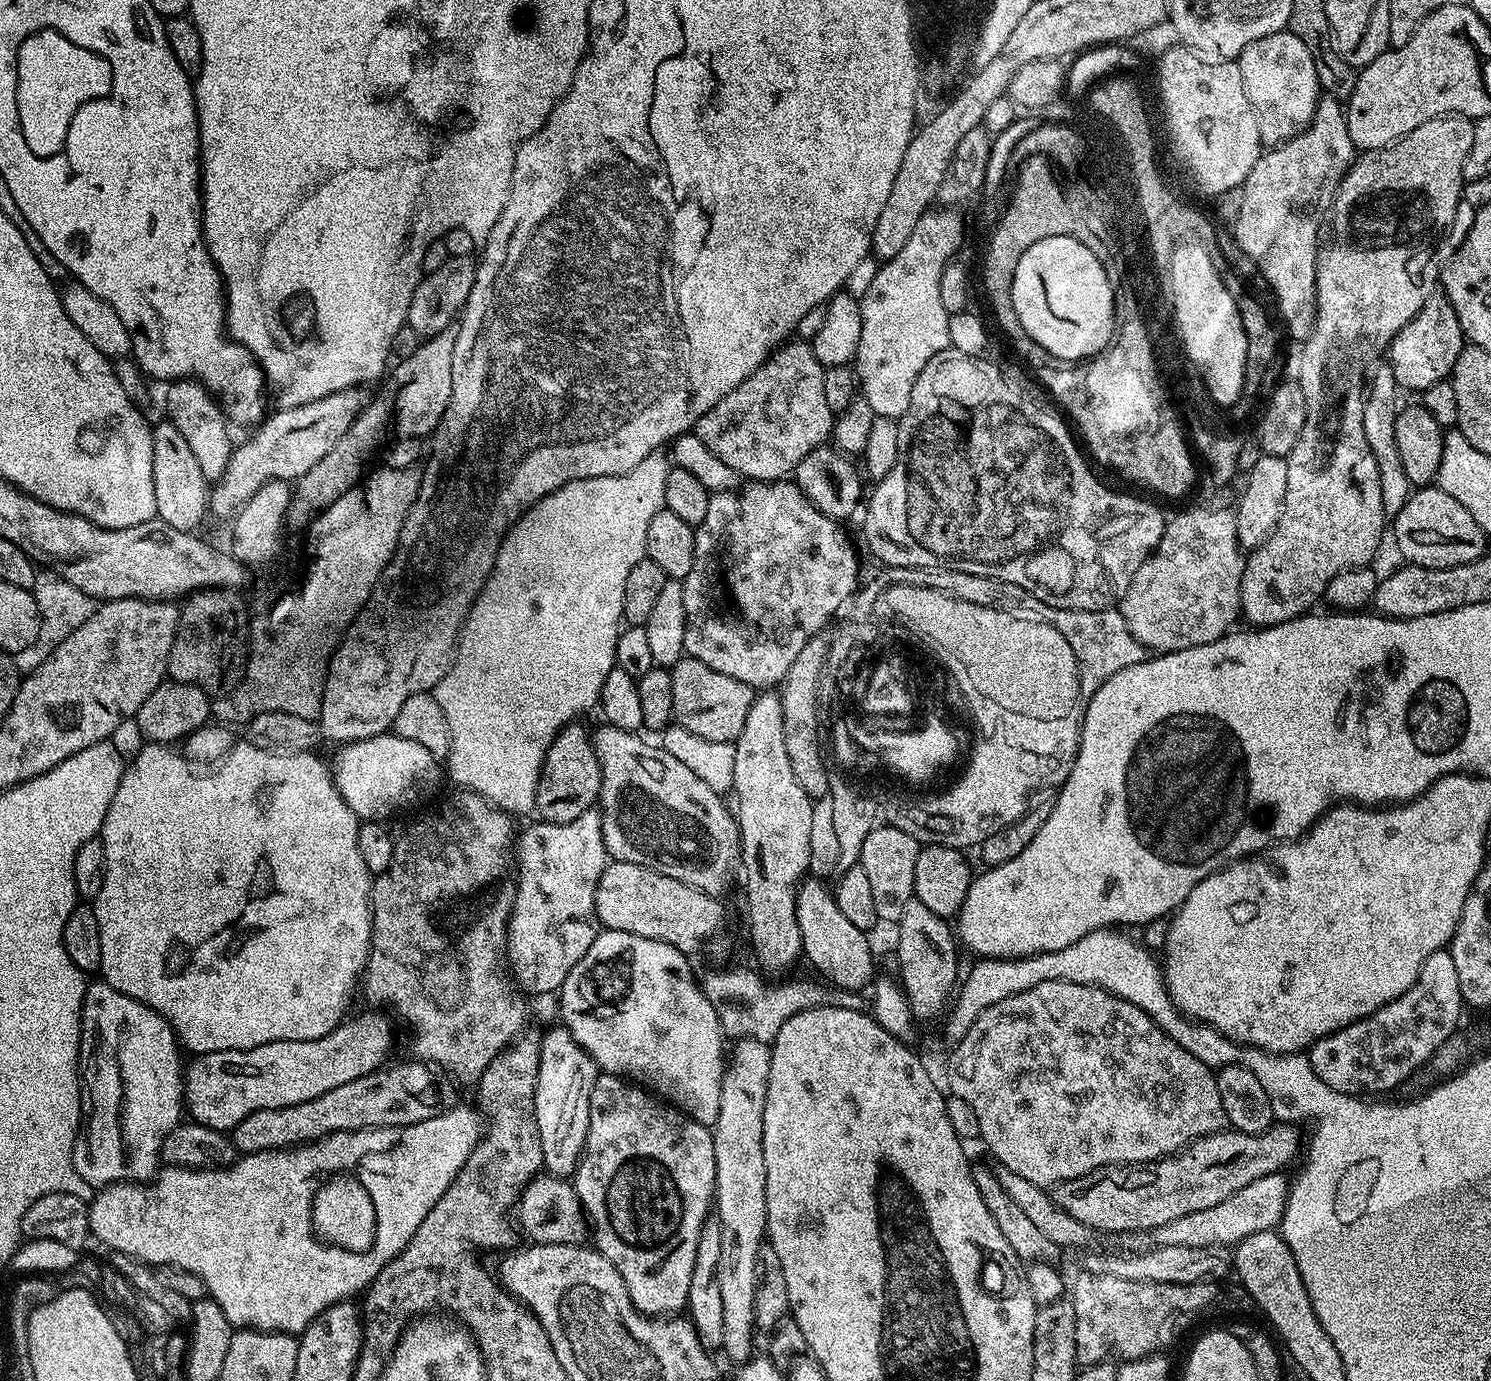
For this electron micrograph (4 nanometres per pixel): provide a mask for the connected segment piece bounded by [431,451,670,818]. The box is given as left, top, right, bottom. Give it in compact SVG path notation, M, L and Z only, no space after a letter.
M663 451L653 452L634 470L617 476L603 476L602 478L582 478L546 494L533 508L528 508L520 519L508 529L512 535L512 584L494 584L494 573L488 575L484 588L478 598L472 603L471 610L464 620L460 631L460 639L456 641L456 655L452 657L450 670L432 689L432 697L442 706L442 714L446 714L446 723L450 726L450 750L446 757L446 776L461 789L477 792L480 796L501 808L503 812L519 818L536 810L536 787L540 771L544 765L546 754L550 746L566 725L573 723L583 712L594 709L600 703L602 686L606 676L616 667L616 640L622 631L624 611L622 610L622 594L626 594L626 578L638 562L646 556L646 529L654 514L664 507L666 498L666 474L670 467L670 460Z

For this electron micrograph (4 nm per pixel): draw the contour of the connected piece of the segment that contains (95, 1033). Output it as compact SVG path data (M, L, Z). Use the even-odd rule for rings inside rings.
M103 982L89 983L82 1010L80 1011L80 1132L76 1135L76 1145L74 1146L74 1170L82 1174L82 1178L93 1190L107 1188L110 1184L123 1184L125 1182L148 1182L161 1171L162 1161L160 1151L164 1145L164 1139L174 1131L182 1122L185 1115L184 1107L184 1070L185 1065L180 1064L181 1045L178 1043L176 1033L164 1019L150 1006L114 990L114 986Z

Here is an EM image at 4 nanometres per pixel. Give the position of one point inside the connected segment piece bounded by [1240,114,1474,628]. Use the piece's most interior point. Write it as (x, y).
(1378, 271)

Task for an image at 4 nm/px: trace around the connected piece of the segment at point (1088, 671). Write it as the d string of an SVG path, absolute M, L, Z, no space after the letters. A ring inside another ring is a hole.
M1053 608L1050 622L1065 635L1077 659L1077 668L1083 669L1083 696L1094 695L1102 685L1118 670L1126 670L1126 666L1141 664L1146 658L1146 650L1134 634L1126 626L1122 614L1116 608L1102 610L1070 610L1069 608Z

